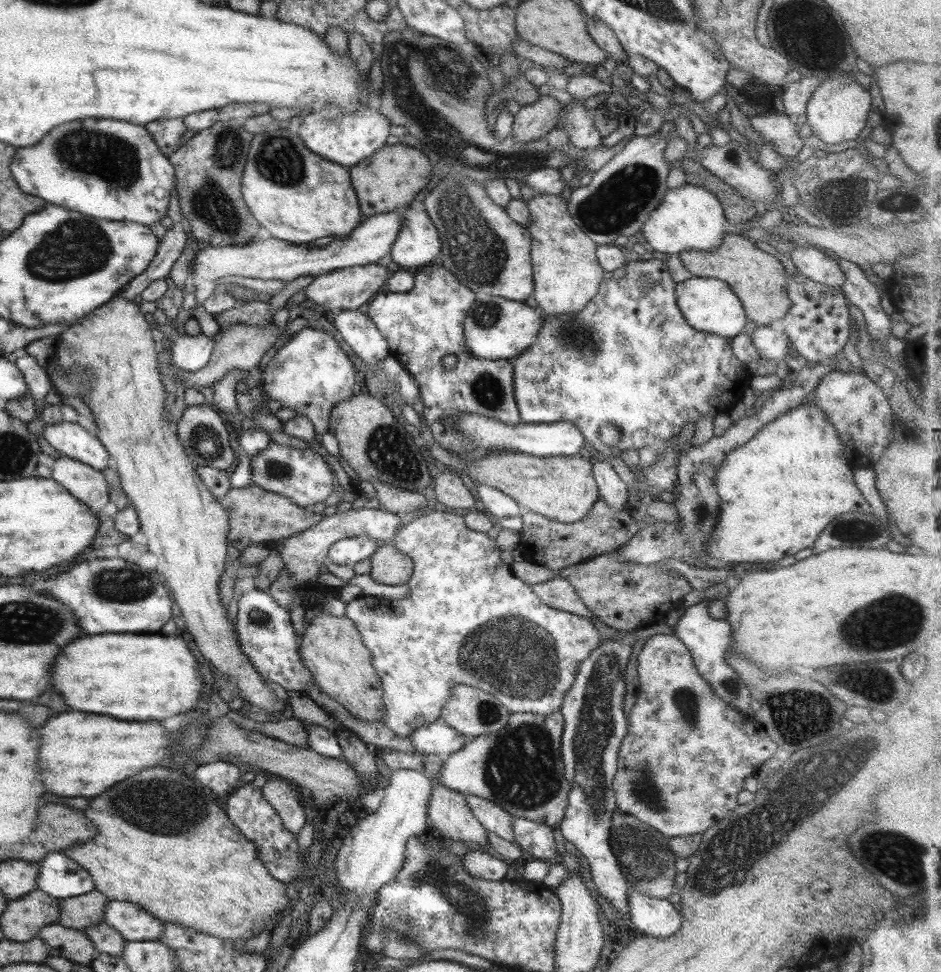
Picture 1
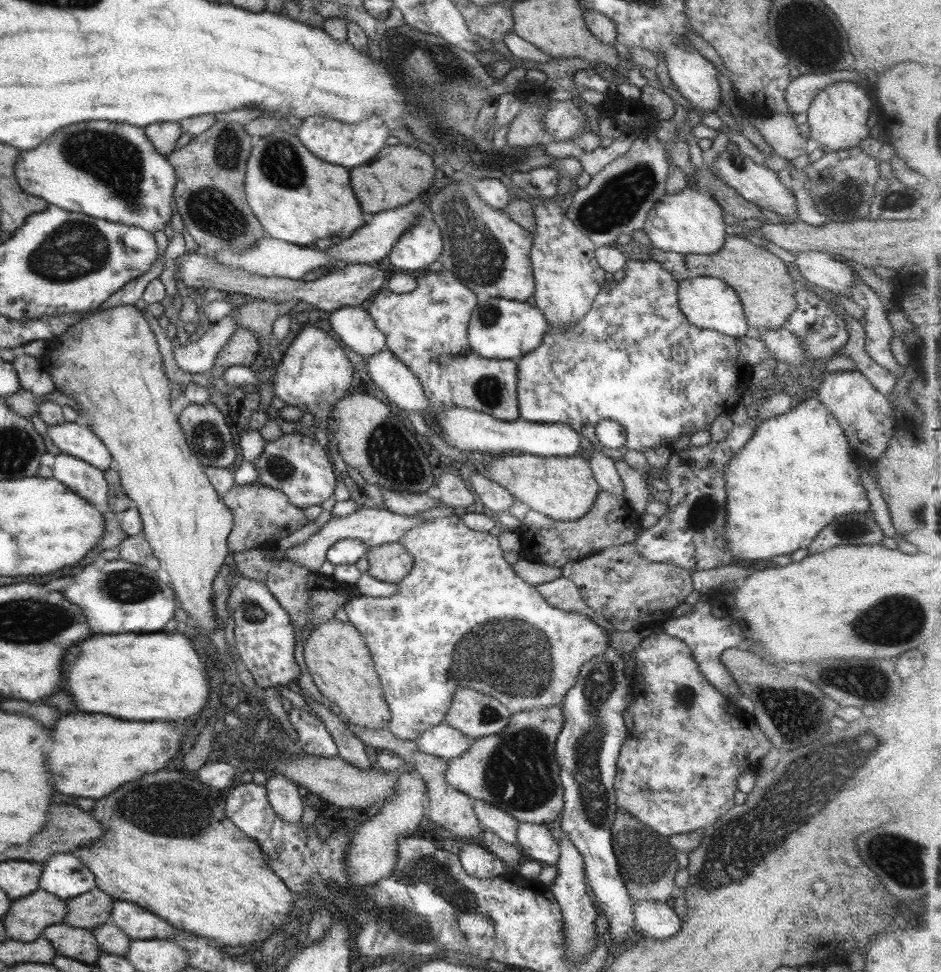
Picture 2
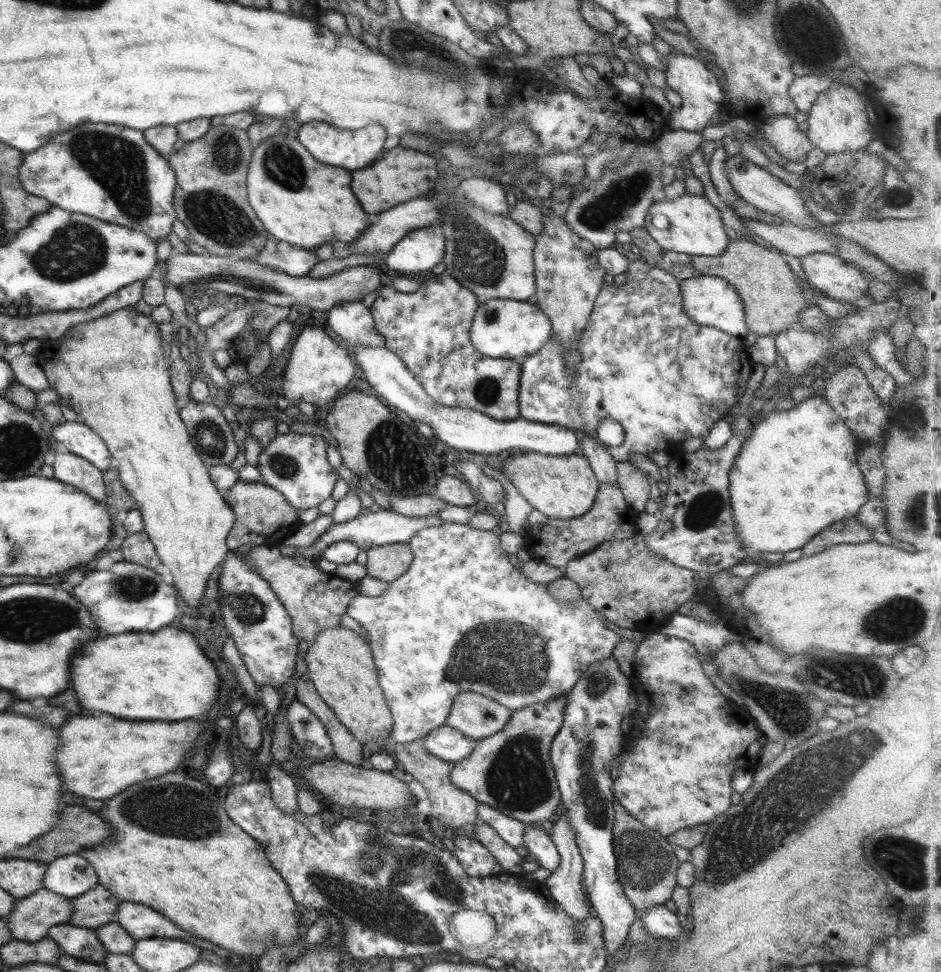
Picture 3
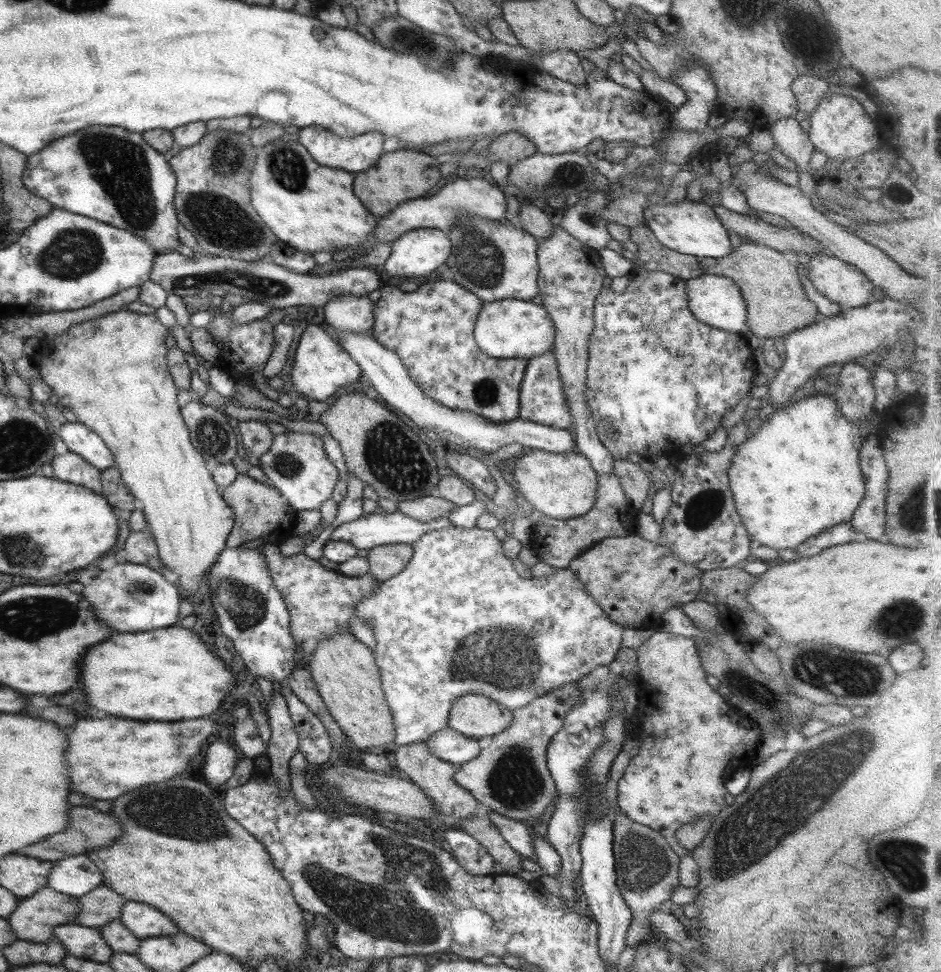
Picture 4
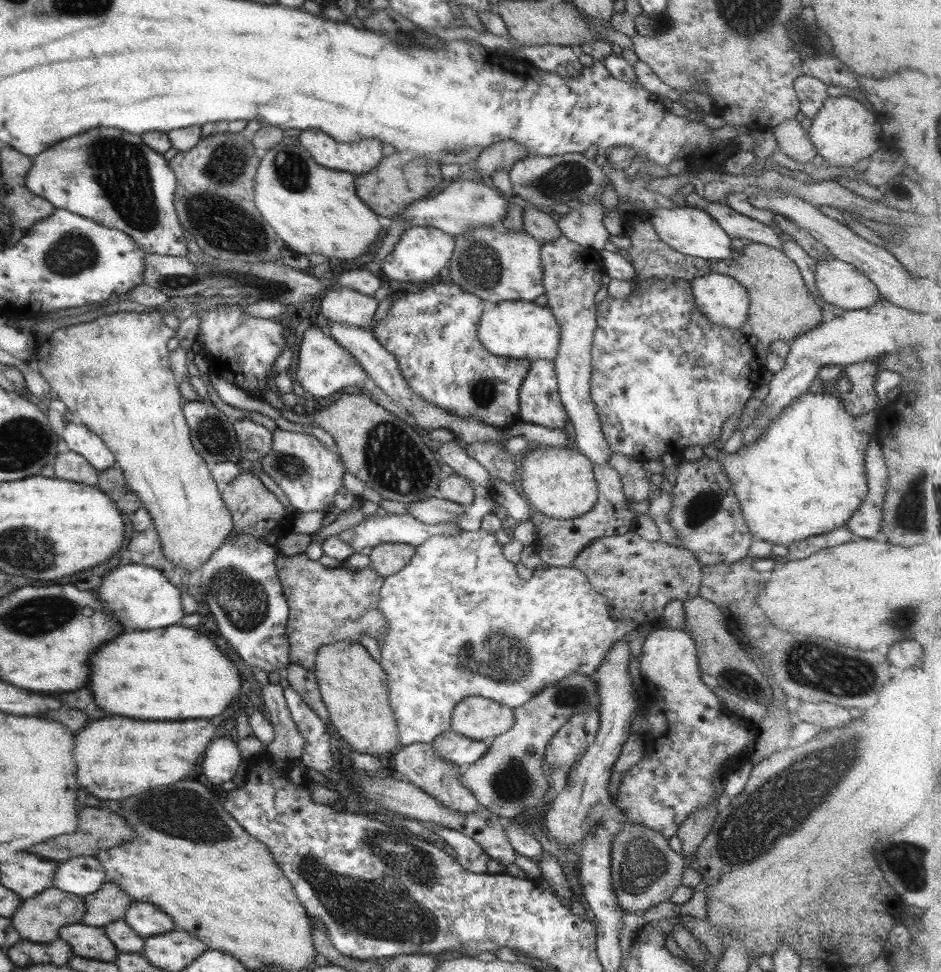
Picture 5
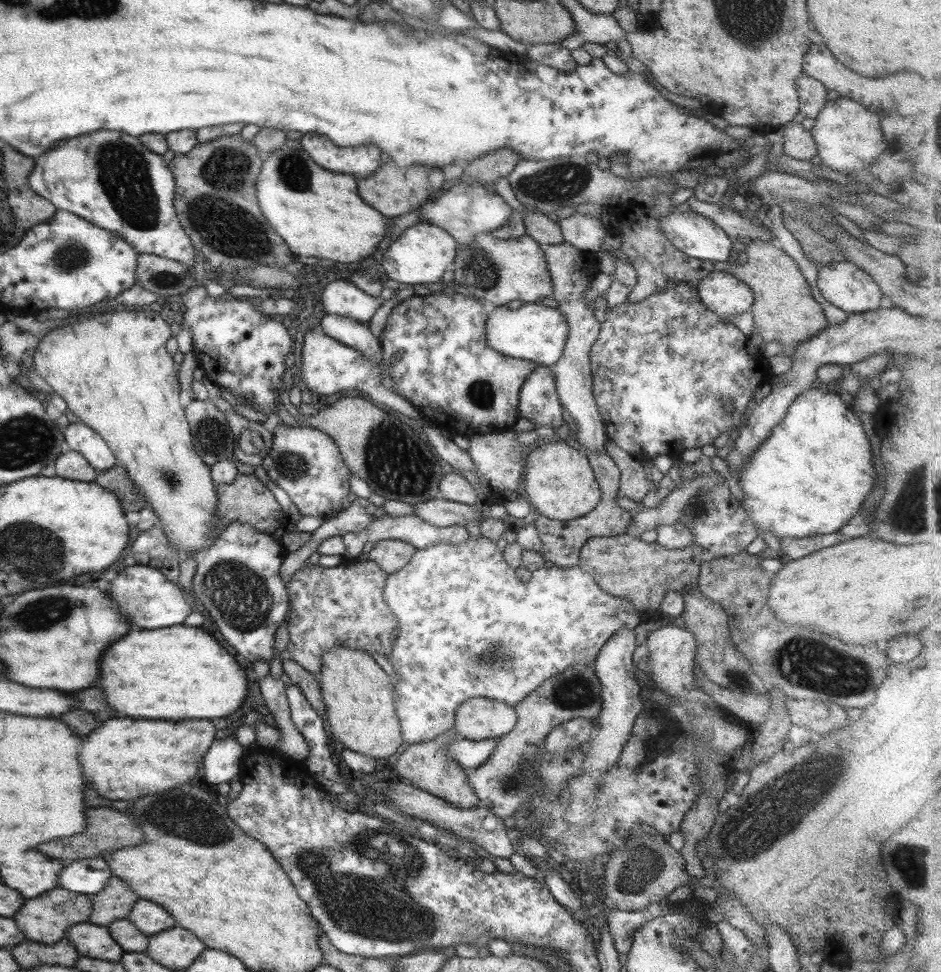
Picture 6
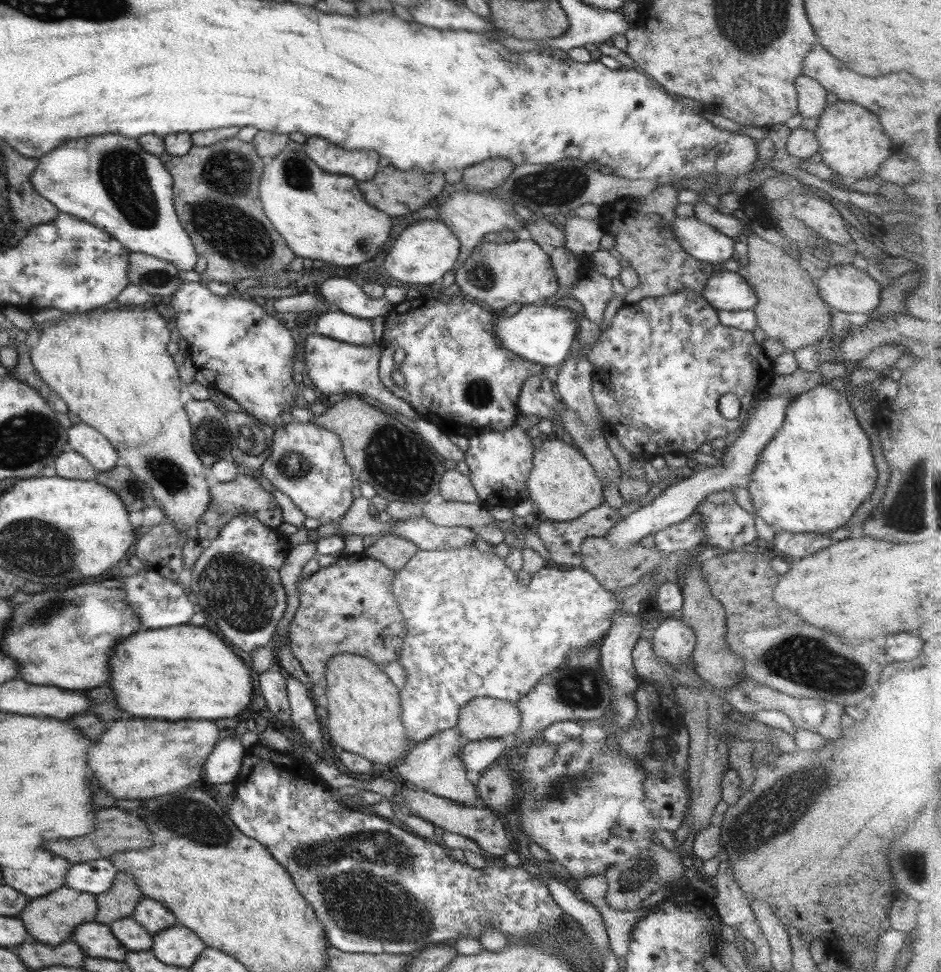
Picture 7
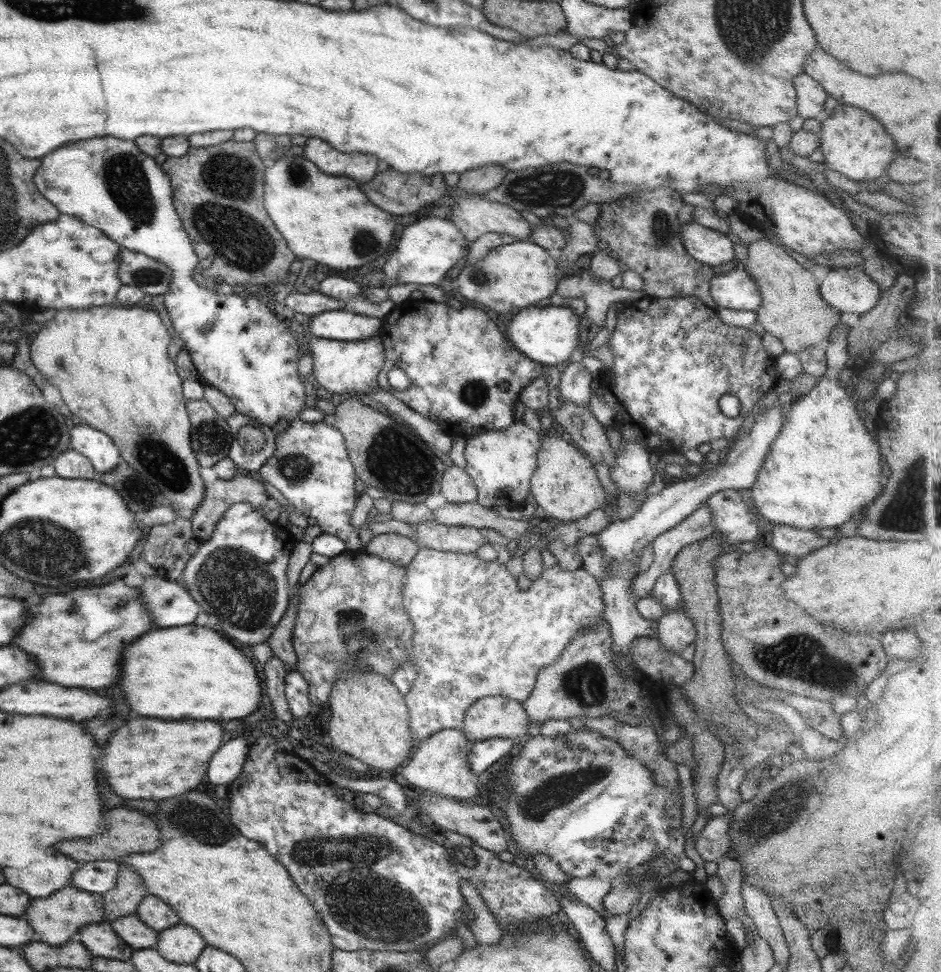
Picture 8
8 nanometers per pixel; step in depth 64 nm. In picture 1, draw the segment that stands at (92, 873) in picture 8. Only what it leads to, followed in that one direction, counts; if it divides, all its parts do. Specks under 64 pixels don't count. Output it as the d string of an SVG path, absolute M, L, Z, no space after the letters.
M50 852L39 863L37 888L59 900L96 889L90 873L62 852Z

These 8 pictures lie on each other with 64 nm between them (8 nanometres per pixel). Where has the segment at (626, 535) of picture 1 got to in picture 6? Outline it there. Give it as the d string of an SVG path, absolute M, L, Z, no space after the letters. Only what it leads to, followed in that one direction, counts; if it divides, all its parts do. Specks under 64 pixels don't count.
M600 449L599 451L583 450L587 453L589 465L592 467L594 476L598 481L601 494L601 501L588 515L580 519L570 521L556 521L540 516L536 520L535 527L538 530L540 541L542 542L543 557L551 566L573 567L579 564L579 554L582 546L593 537L612 538L626 533L626 528L630 526L634 513L630 513L617 505L615 498L620 496L619 484L621 479L620 469L614 462L614 459L608 454L608 451Z

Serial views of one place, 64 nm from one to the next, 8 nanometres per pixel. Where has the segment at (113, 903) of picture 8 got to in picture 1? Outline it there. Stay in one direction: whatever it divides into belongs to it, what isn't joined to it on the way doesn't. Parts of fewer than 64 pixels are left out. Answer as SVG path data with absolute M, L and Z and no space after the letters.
M98 889L83 895L59 900L61 917L59 922L69 929L84 930L105 920L106 905L109 898Z

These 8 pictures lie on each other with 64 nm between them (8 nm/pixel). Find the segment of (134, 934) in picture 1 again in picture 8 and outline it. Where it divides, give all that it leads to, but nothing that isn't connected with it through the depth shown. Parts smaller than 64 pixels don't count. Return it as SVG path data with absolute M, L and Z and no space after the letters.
M150 894L142 899L136 915L158 932L181 922L171 906L168 906L160 897Z

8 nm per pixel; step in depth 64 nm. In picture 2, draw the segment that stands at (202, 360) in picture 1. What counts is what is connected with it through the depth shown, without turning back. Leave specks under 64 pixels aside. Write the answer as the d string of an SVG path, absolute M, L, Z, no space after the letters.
M226 316L223 320L212 323L198 341L189 340L184 347L180 345L176 337L177 331L174 321L171 322L166 333L173 344L175 360L180 370L186 370L191 374L200 374L211 370L217 361L220 350L228 344L238 329L238 322L230 316Z

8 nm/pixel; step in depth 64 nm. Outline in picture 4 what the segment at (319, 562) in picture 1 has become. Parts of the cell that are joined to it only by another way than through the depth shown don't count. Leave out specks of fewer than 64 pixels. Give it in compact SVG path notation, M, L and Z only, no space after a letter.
M398 510L394 513L385 514L364 514L360 518L353 520L353 522L346 522L340 527L336 528L329 540L348 542L352 546L359 550L371 550L376 546L384 545L414 545L418 541L418 538L422 538L422 535L430 533L430 531L440 531L447 527L452 527L450 520L447 518L440 518L438 520L430 520L430 522L420 522L402 514L402 511Z

